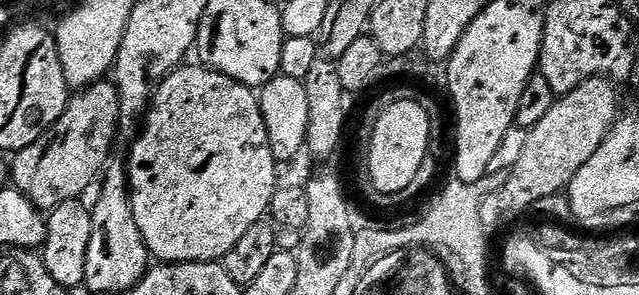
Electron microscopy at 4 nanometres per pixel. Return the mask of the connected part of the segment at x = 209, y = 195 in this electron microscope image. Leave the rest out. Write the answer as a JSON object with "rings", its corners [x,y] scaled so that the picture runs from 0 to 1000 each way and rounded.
{"rings":[[[308,210],[294,217],[275,231],[254,285],[246,292],[230,369],[230,390],[224,407],[227,437],[222,441],[221,464],[210,481],[208,519],[203,522],[202,542],[199,539],[199,593],[211,753],[224,793],[235,871],[266,895],[324,895],[351,885],[362,834],[368,834],[368,820],[374,820],[374,807],[380,807],[380,793],[387,793],[387,780],[393,780],[393,766],[399,766],[399,753],[416,742],[429,647],[437,624],[433,617],[437,549],[424,522],[424,495],[418,468],[418,427],[412,414],[404,315],[387,295],[385,285],[377,285],[374,275],[349,254],[347,244],[335,244],[333,234],[322,231]]]}

